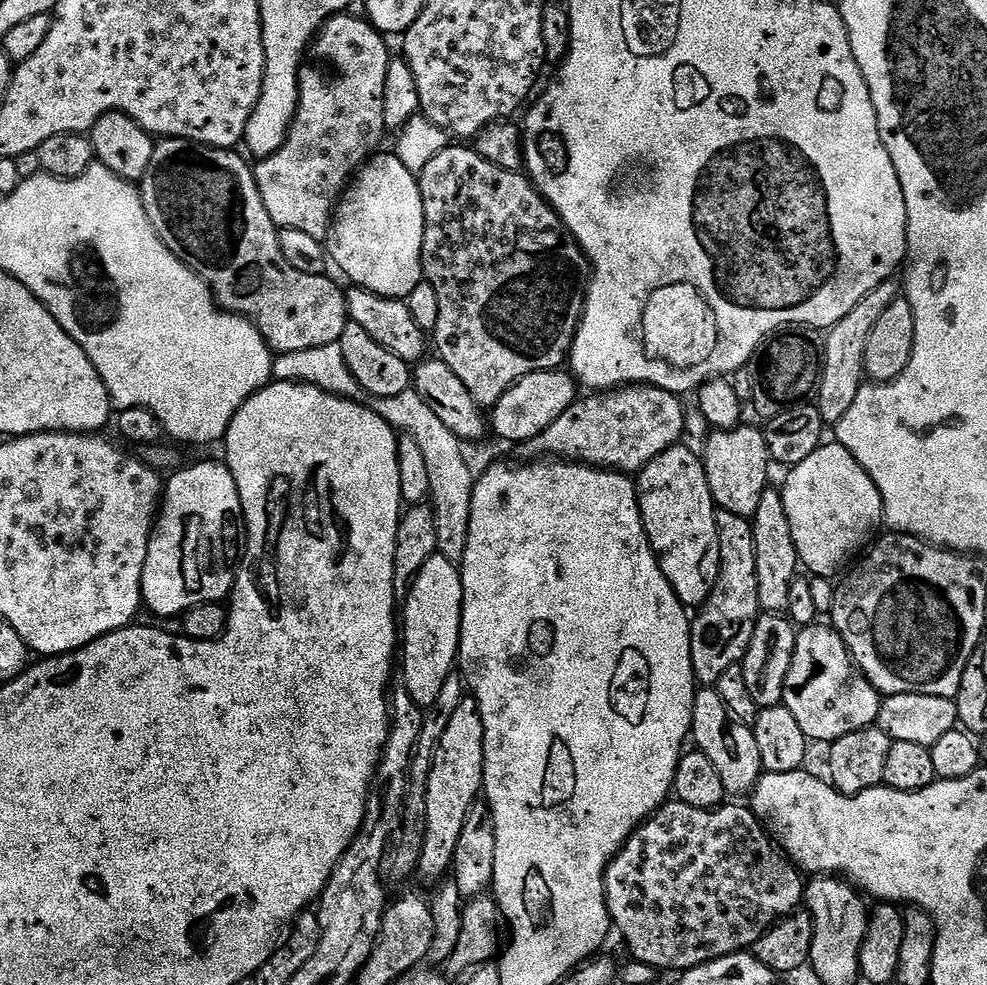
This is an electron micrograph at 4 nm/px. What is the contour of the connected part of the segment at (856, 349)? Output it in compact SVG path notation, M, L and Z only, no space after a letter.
M899 279L884 280L877 288L870 290L846 318L827 329L824 342L824 369L820 375L818 389L818 407L825 425L834 426L842 418L846 418L846 410L854 406L854 398L858 398L858 390L866 383L864 355L866 342L870 342L870 330L874 330L874 322L886 314L888 307L901 295L902 284Z

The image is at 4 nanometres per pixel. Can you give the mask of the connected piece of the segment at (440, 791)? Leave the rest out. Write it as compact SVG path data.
M465 698L458 706L458 710L446 725L446 734L442 734L442 742L436 748L436 756L432 760L432 773L428 779L426 790L426 834L422 842L422 854L418 865L419 875L428 880L440 882L449 875L454 850L458 850L458 837L462 835L462 825L466 823L466 814L470 806L474 806L481 799L484 787L484 727L482 714L475 700Z

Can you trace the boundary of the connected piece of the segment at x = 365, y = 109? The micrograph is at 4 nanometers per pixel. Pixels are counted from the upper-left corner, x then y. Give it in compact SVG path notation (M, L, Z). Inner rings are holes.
M352 15L331 16L316 33L316 39L308 47L306 62L300 66L300 97L288 136L277 152L263 157L254 168L266 214L270 214L277 228L303 230L310 238L318 238L321 242L328 239L332 217L344 189L386 136L383 90L390 59L389 41L367 19L360 17L359 20Z

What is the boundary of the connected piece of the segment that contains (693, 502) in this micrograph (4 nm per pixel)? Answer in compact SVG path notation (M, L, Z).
M683 443L662 450L638 473L636 493L640 496L640 513L650 546L656 552L662 574L670 582L676 597L684 603L685 609L696 610L708 601L708 595L716 589L720 573L720 528L716 525L717 507L710 494L710 482L706 482L704 461L690 454Z

